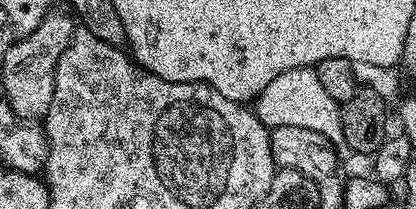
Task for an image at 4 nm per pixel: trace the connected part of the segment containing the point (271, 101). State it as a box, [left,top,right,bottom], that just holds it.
[253,67,343,145]

